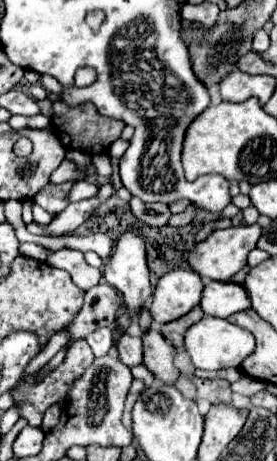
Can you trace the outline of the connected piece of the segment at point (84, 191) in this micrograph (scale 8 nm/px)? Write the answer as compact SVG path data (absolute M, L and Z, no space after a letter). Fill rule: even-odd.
M77 181L73 187L71 187L71 191L69 191L69 195L67 195L67 201L69 203L75 203L75 201L81 201L81 199L87 199L87 195L91 195L91 183L87 183L87 181Z

